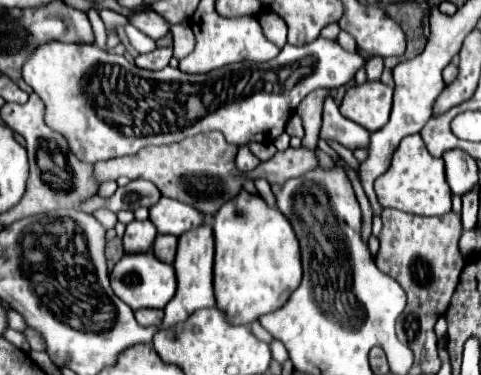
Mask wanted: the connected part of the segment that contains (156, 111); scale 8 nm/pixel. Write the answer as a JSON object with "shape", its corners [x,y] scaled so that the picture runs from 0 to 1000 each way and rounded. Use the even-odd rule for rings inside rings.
{"shape":[[[661,101],[636,123],[595,117],[586,139],[553,171],[499,165],[432,197],[387,197],[358,176],[312,192],[283,181],[258,149],[216,139],[204,123],[104,112],[71,133],[71,149],[62,149],[46,181],[46,203],[96,283],[96,331],[141,373],[146,400],[166,432],[195,437],[220,421],[283,411],[299,389],[358,384],[437,347],[466,352],[470,373],[482,373],[482,384],[495,389],[536,368],[536,357],[545,363],[549,352],[557,352],[557,373],[574,373],[636,251],[657,235],[707,235],[723,224],[753,171],[757,155],[744,139],[723,139],[699,107],[678,101]]]}

